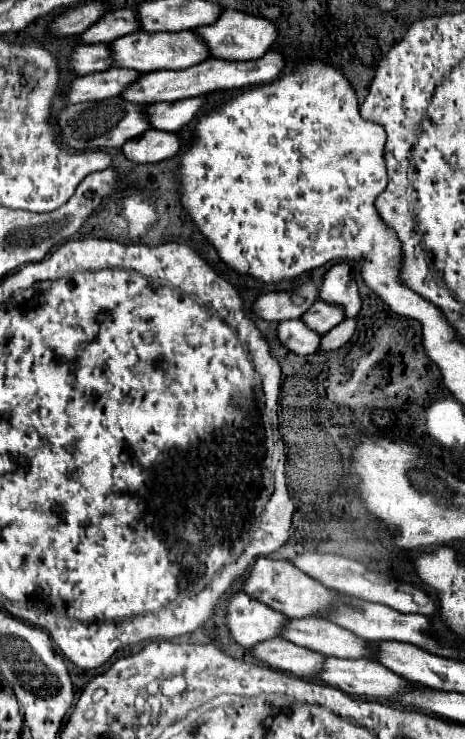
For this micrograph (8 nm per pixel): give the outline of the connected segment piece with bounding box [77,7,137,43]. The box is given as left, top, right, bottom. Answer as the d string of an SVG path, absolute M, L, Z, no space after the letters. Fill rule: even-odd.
M125 7L105 13L77 39L79 43L111 43L115 41L115 37L123 37L133 31L137 31L137 17L133 17L133 9Z

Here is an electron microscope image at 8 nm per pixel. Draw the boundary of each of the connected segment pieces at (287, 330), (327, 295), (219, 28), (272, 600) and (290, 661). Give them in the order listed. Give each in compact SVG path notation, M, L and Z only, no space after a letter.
M291 319L291 321L279 323L277 339L281 341L283 347L293 351L295 355L305 357L317 351L321 335L313 333L311 329L305 329L305 325L301 325L301 319Z
M339 263L327 271L319 297L329 305L343 307L347 319L357 317L361 309L361 297L359 297L351 267L347 263Z
M227 9L219 15L219 19L215 23L195 27L193 33L199 35L205 41L205 45L209 49L209 55L215 57L215 59L253 61L253 59L267 53L267 49L271 47L271 43L277 37L277 27L271 21L263 19L263 17L253 17L253 15L245 15L241 11Z
M259 557L255 561L251 573L241 583L241 591L247 593L251 599L261 601L291 619L311 617L311 615L317 617L321 611L329 609L329 605L333 605L333 599L337 597L335 591L325 589L323 585L319 585L319 581L313 581L311 577L305 577L305 573L289 565L289 561L275 561L269 557Z
M281 637L257 643L255 647L251 647L251 655L271 669L291 673L303 679L313 679L317 675L317 669L321 669L321 661L325 661L321 653L301 649Z

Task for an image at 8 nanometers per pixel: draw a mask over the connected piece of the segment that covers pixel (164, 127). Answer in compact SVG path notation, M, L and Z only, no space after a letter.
M193 97L189 101L177 103L153 103L145 107L145 117L153 129L159 131L179 131L183 125L191 123L191 119L203 107L205 97Z

